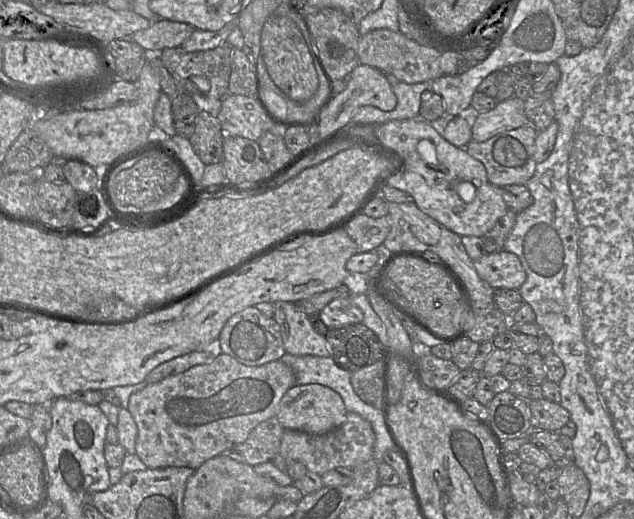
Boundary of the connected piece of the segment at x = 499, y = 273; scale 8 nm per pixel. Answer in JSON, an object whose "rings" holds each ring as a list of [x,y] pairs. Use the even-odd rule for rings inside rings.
{"rings":[[[505,250],[485,253],[473,261],[473,265],[480,278],[493,289],[519,290],[526,281],[526,273],[519,258]]]}

